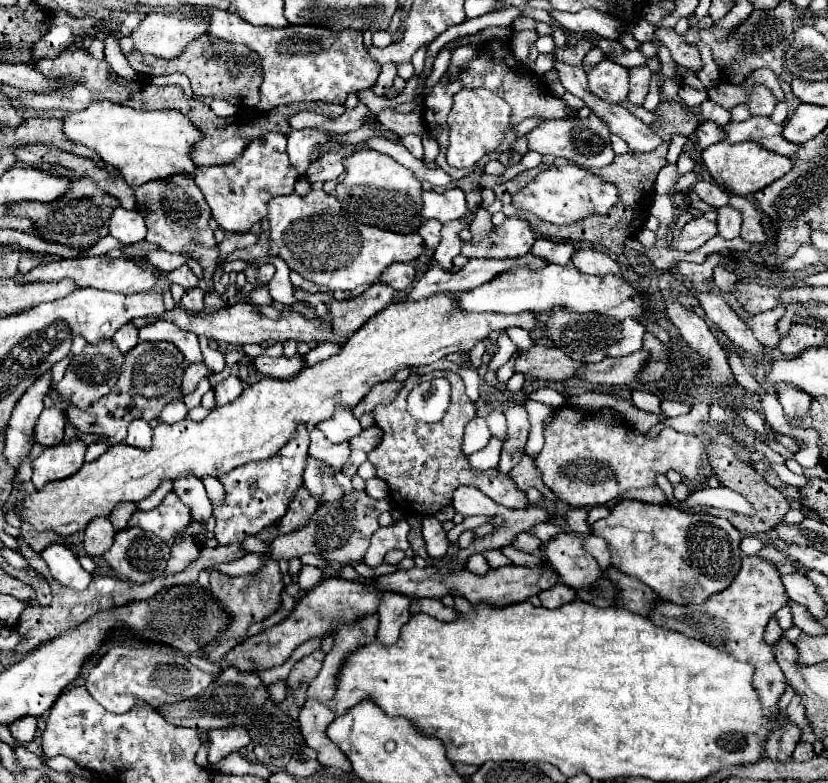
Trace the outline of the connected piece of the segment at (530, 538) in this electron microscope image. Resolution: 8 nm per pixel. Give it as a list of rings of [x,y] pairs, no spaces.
[[[519,533],[515,537],[515,541],[513,541],[513,547],[519,549],[519,551],[525,551],[525,553],[537,551],[539,545],[541,545],[541,541],[535,535],[531,535],[531,533]]]

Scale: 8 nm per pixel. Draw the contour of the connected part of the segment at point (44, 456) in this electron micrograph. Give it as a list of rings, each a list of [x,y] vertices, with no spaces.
[[[73,439],[73,441],[63,441],[55,447],[45,447],[43,453],[33,459],[31,467],[33,467],[33,485],[35,489],[41,489],[45,483],[49,481],[59,481],[65,479],[69,475],[73,475],[75,471],[81,469],[81,465],[85,463],[85,449],[87,445],[81,439]]]

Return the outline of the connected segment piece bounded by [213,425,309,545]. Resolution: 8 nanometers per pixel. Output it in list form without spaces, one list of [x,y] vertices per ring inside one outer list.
[[[299,425],[295,437],[279,449],[271,459],[247,463],[233,469],[227,475],[219,475],[219,481],[225,485],[225,501],[213,505],[215,517],[214,537],[219,545],[243,543],[247,535],[257,535],[263,527],[275,525],[287,511],[293,495],[303,485],[303,471],[309,449],[309,431],[305,425]]]

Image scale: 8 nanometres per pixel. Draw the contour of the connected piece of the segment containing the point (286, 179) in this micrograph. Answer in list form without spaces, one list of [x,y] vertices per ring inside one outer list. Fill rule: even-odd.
[[[267,133],[255,141],[251,141],[251,145],[245,149],[245,153],[227,165],[213,165],[213,167],[197,167],[195,173],[195,183],[201,189],[201,193],[205,195],[205,201],[209,203],[211,211],[213,211],[213,219],[219,223],[219,227],[223,231],[229,233],[247,233],[255,223],[259,223],[265,215],[267,215],[267,203],[271,201],[271,197],[279,197],[279,195],[291,195],[297,177],[295,167],[289,163],[287,151],[287,137],[281,133]]]

